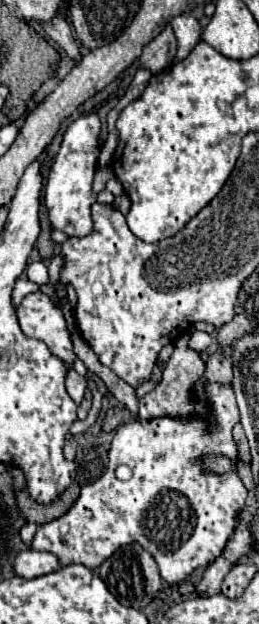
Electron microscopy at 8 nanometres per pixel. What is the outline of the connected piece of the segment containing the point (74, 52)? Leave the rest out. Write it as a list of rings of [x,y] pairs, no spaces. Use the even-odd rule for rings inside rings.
[[[54,19],[50,23],[44,23],[42,27],[68,53],[70,59],[74,59],[76,63],[80,61],[80,57],[82,57],[80,47],[76,45],[76,39],[72,35],[72,27],[70,27],[70,23],[66,19]]]

